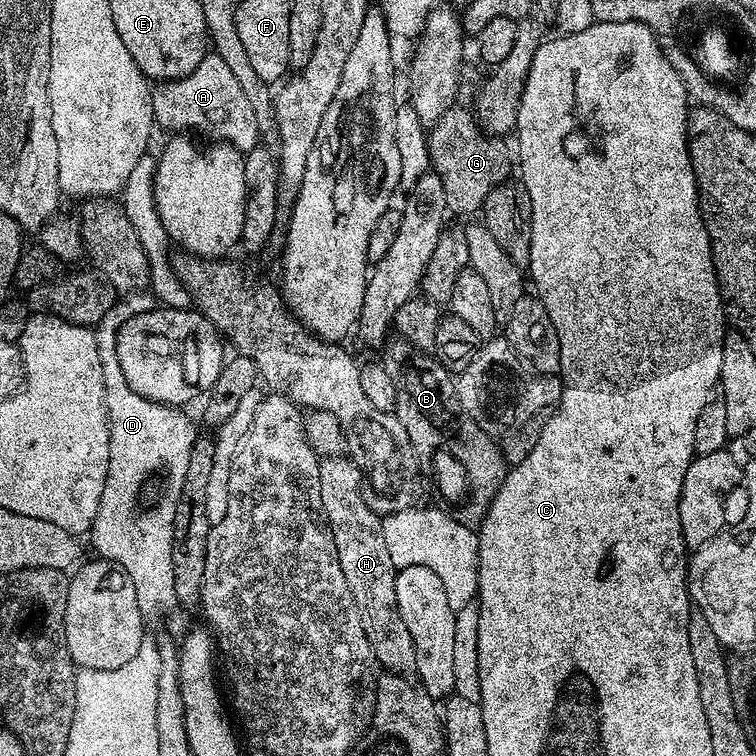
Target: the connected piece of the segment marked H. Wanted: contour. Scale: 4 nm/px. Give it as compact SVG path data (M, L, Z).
M347 455L325 456L318 466L318 490L322 490L322 510L332 531L334 546L338 550L338 566L342 566L342 575L346 577L346 586L350 586L350 594L354 598L354 606L358 606L358 618L362 618L362 630L366 630L366 638L372 647L375 663L380 664L392 674L408 674L415 669L416 651L410 638L410 630L406 630L406 622L402 622L402 614L398 610L398 594L396 593L397 568L390 562L390 550L386 547L386 538L382 535L384 525L381 513L370 510L368 496L364 486L364 476L355 461Z

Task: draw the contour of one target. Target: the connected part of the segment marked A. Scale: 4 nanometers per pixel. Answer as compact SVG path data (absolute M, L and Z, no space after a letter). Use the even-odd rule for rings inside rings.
M206 54L190 74L180 80L166 80L152 88L152 118L157 125L169 128L172 134L188 134L191 128L205 128L223 143L233 144L240 152L249 152L261 139L254 109L245 91L234 78L230 66L215 54Z

